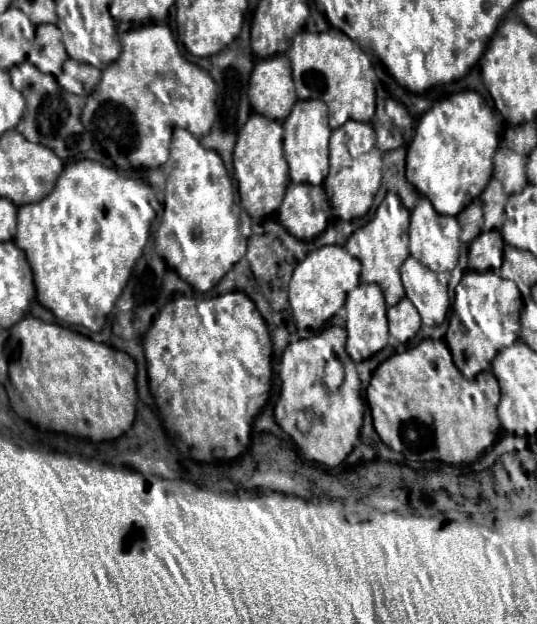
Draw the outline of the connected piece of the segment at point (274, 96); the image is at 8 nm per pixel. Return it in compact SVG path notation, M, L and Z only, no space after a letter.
M287 55L257 61L249 81L249 99L259 115L275 121L283 121L289 115L297 95Z

